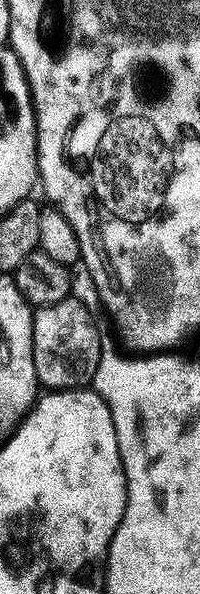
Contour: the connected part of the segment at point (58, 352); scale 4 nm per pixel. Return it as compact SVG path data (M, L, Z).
M68 296L52 306L40 306L34 311L33 364L40 387L48 391L77 390L94 383L99 358L105 346L99 343L99 330L83 302Z

